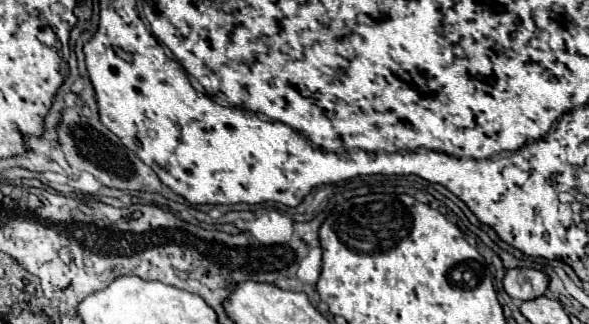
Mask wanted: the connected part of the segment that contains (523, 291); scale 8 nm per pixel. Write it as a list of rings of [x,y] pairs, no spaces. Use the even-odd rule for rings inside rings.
[[[509,269],[503,279],[505,291],[515,301],[531,301],[547,295],[549,275],[539,269]]]

